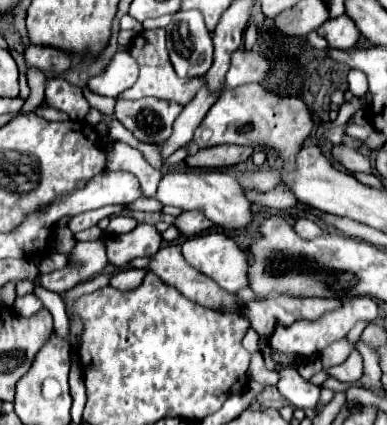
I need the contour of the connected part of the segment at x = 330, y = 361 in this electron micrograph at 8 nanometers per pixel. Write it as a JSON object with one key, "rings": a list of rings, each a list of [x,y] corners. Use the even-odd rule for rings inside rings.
{"rings":[[[339,339],[339,343],[331,343],[331,347],[327,347],[327,351],[323,351],[321,361],[323,361],[323,369],[341,365],[351,353],[351,345],[347,343],[347,339]]]}

